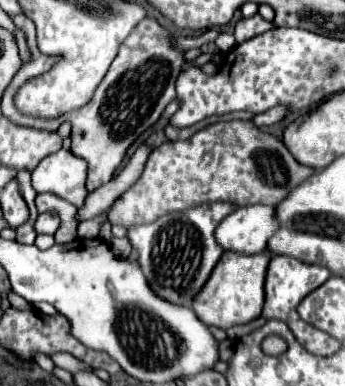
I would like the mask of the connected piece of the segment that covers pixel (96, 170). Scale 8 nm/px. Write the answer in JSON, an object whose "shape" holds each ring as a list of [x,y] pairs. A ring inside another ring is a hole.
{"shape":[[[150,17],[136,25],[120,49],[92,101],[66,117],[72,125],[70,151],[88,163],[88,193],[106,185],[116,175],[128,147],[160,119],[166,105],[176,97],[174,83],[184,67],[182,53],[170,47],[168,31]]]}

